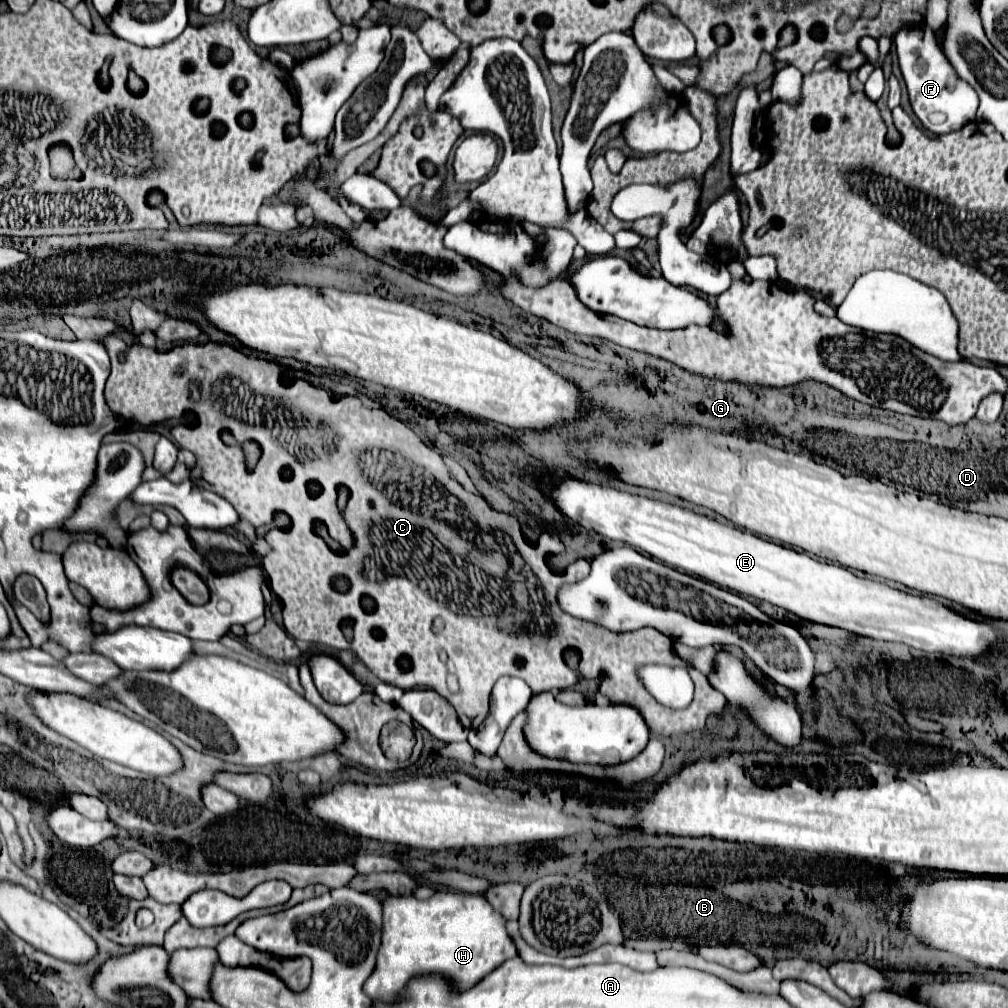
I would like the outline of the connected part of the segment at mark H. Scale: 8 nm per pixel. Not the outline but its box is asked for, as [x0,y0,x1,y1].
[363,891,517,1003]

